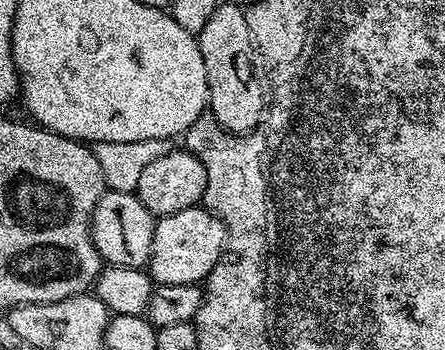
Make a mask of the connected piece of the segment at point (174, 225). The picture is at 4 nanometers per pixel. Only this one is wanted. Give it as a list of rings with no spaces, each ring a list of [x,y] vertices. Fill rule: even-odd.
[[[204,206],[179,210],[179,214],[160,217],[155,223],[153,249],[147,271],[157,286],[200,285],[225,251],[225,223]]]

